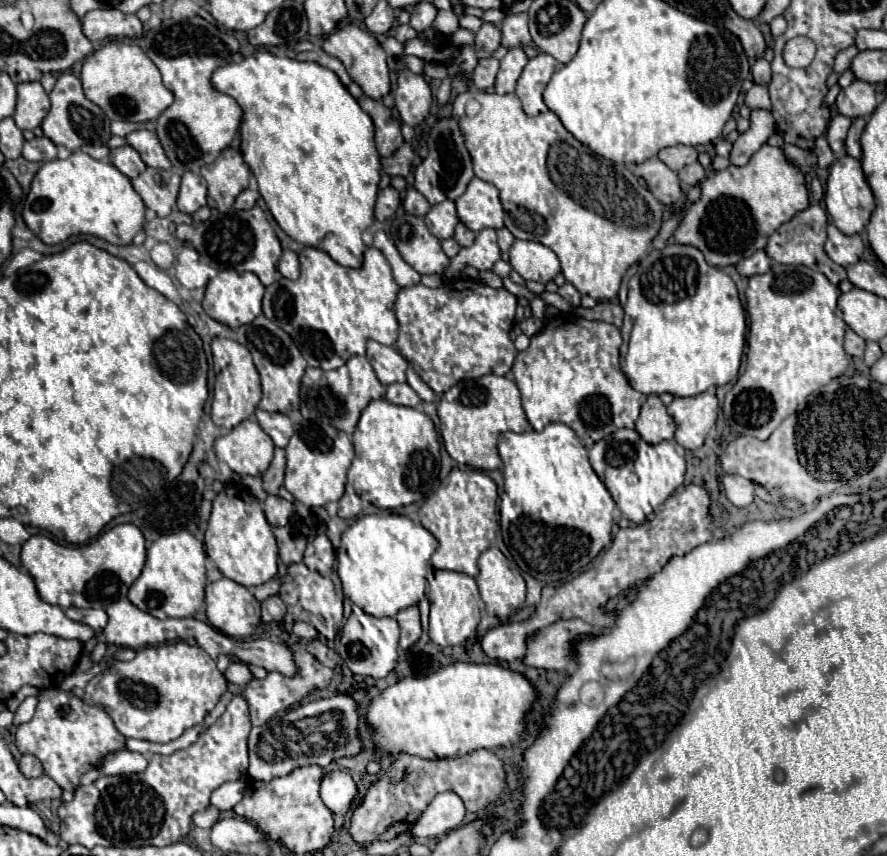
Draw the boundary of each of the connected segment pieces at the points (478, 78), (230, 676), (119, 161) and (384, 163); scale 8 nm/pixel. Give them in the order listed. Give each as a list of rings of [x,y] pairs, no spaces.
[[[495,57],[479,59],[477,67],[473,69],[473,85],[477,89],[491,89],[495,83],[497,71],[499,71],[499,61]]]
[[[233,661],[224,673],[224,676],[229,683],[246,685],[247,681],[253,677],[253,674],[247,664],[240,661]]]
[[[129,145],[119,147],[119,149],[111,149],[109,159],[129,179],[135,179],[139,173],[145,171],[145,163],[141,161],[139,153],[133,147],[129,147]]]
[[[404,143],[393,155],[393,159],[381,159],[381,171],[389,177],[405,177],[411,171],[411,161],[415,158],[415,151],[410,143]]]

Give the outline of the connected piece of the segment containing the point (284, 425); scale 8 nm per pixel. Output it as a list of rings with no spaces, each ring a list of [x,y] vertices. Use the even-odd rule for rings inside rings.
[[[263,409],[255,411],[255,417],[263,431],[273,439],[275,447],[287,447],[289,437],[293,435],[293,423],[283,413],[267,413]]]

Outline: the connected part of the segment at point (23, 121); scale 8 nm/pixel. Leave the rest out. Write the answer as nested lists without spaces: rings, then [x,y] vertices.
[[[39,81],[17,85],[17,107],[13,119],[19,129],[33,131],[35,127],[41,125],[47,111],[49,111],[49,97]]]

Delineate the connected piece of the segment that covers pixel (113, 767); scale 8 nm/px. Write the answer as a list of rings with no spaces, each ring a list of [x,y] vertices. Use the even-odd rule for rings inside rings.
[[[123,749],[123,751],[111,753],[111,755],[107,755],[107,759],[103,759],[101,771],[105,775],[129,775],[129,773],[145,771],[147,765],[149,765],[149,759],[145,755]]]

